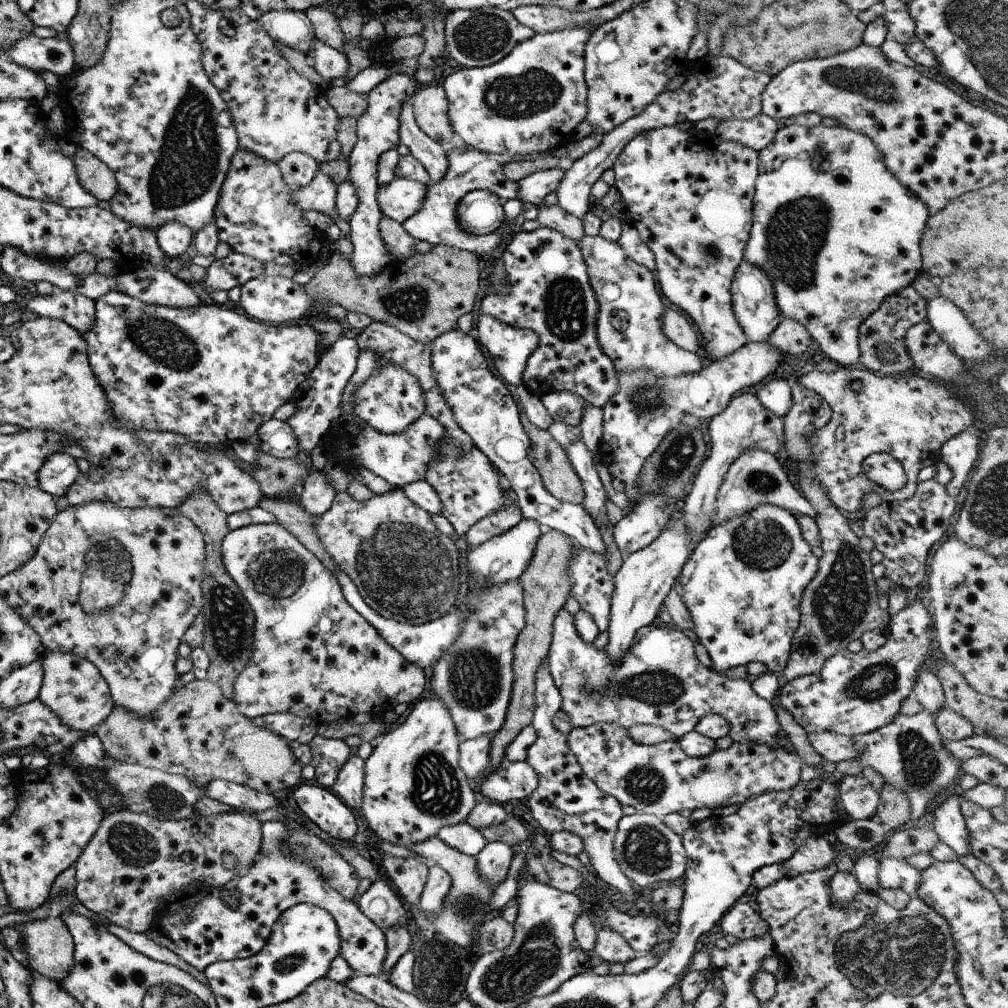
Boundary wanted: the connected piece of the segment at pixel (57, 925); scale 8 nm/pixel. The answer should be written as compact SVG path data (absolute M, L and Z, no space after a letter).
M52 914L43 920L29 920L25 923L14 924L11 928L19 932L19 938L21 938L19 942L23 946L27 967L49 980L60 982L65 978L69 968L73 966L74 945L72 937L68 935L67 928L59 916Z

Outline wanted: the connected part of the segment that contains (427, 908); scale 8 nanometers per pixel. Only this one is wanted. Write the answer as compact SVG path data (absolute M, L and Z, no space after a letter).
M432 865L419 896L418 908L422 913L433 915L439 911L443 898L447 896L450 888L450 877L439 866Z

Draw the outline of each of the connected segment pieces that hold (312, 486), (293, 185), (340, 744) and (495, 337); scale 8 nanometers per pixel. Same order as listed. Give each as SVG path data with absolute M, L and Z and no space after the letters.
M311 471L311 474L303 480L302 487L303 491L299 498L301 499L301 508L307 514L321 515L333 503L334 490L322 471Z
M299 152L285 154L276 166L283 182L291 191L307 186L319 171L319 163L311 156Z
M318 735L313 736L306 746L311 754L310 765L315 771L314 782L328 790L354 749L347 747L343 739L327 739Z
M480 314L477 316L475 322L475 330L477 330L478 344L485 348L485 354L491 358L491 369L495 369L495 375L501 382L517 387L522 384L522 373L525 369L525 364L529 354L533 352L534 347L537 346L537 336L531 330L519 329L503 322L499 322L493 316L487 314Z

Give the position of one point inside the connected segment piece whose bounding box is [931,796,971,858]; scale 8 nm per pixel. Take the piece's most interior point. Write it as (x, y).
(948, 824)

